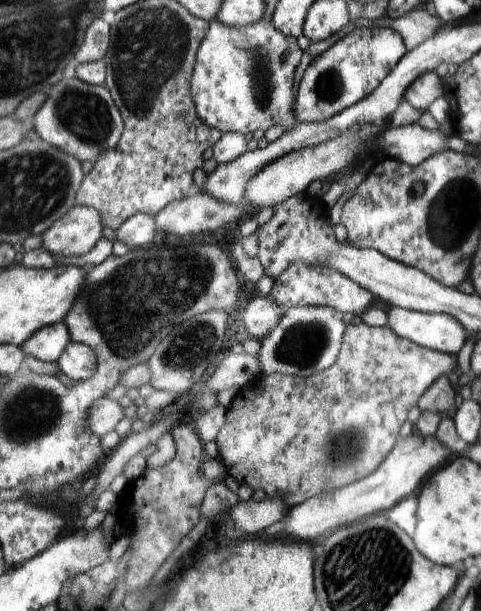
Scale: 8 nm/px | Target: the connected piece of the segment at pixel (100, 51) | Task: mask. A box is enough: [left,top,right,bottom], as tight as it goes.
[75,16,110,65]

